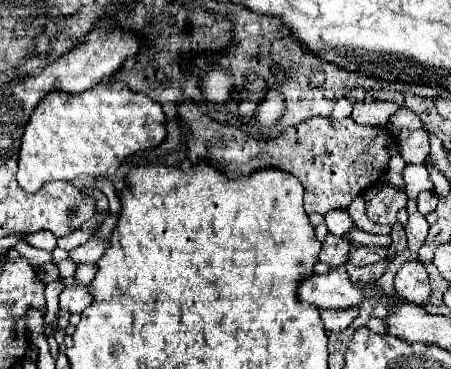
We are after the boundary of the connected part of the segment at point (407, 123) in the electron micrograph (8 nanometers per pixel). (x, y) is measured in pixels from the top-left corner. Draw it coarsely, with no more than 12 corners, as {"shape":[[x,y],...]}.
{"shape":[[407,107],[397,109],[389,123],[397,129],[421,129],[421,119]]}

